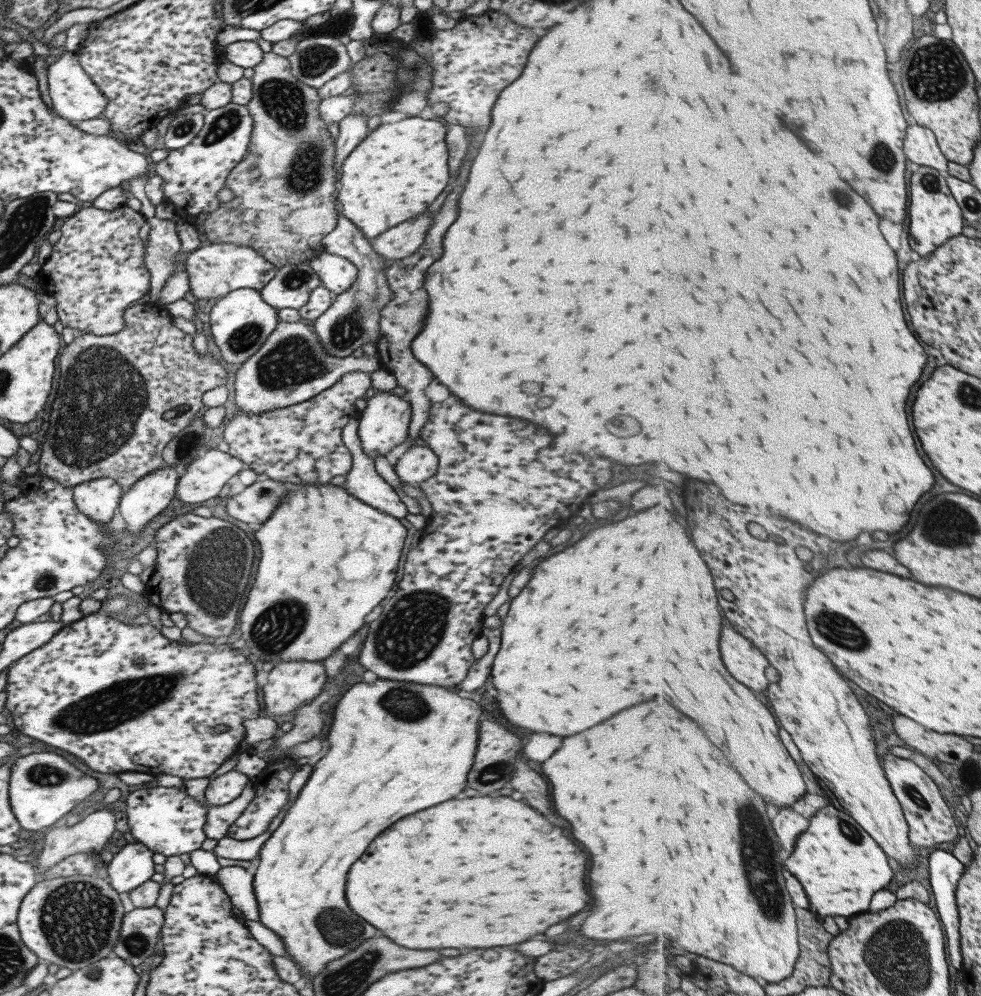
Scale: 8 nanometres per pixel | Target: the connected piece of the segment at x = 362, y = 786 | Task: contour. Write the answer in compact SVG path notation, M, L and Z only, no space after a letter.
M375 679L375 682L370 684L363 681L355 683L345 691L337 704L335 704L331 726L327 730L326 740L329 742L329 750L325 752L325 756L321 760L317 760L315 766L312 766L311 773L297 793L296 798L291 802L291 806L287 808L280 824L261 845L252 869L252 887L259 911L258 921L265 928L269 928L269 930L281 937L286 953L299 966L301 976L306 980L311 980L312 976L322 971L322 968L331 960L341 958L345 953L351 952L357 944L361 944L363 940L375 936L377 930L373 926L365 924L365 920L361 920L359 916L355 916L345 904L345 898L343 898L345 874L347 874L349 866L365 852L367 844L383 828L387 828L389 824L393 824L395 820L399 820L399 818L403 818L407 814L413 814L413 812L419 812L423 808L435 806L435 804L439 804L443 800L451 800L453 796L457 796L461 792L461 788L465 786L465 776L467 776L467 772L469 772L469 768L473 764L473 752L475 752L475 744L477 744L479 714L481 714L481 706L469 698L459 697L456 689L385 679Z

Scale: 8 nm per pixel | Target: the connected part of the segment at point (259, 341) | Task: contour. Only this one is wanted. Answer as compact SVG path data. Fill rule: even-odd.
M240 288L220 296L208 313L209 334L219 348L221 360L229 365L242 364L265 342L278 323L277 311L269 306L258 290Z

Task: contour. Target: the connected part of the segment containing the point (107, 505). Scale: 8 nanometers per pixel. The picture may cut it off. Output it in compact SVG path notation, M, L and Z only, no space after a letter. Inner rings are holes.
M101 477L76 484L72 497L79 511L107 529L123 491L112 478Z

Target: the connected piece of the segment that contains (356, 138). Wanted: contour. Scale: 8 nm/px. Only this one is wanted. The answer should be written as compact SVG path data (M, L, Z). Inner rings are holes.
M351 112L338 122L339 132L335 139L335 178L339 178L339 166L345 160L345 156L367 136L367 120L365 115L357 115L356 112Z

